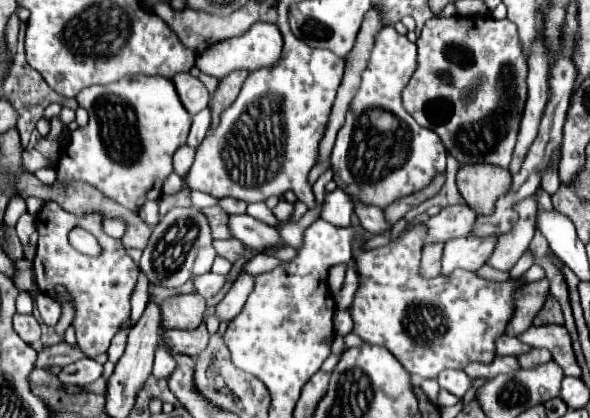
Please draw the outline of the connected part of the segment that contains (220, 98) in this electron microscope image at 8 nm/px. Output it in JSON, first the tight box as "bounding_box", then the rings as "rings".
{"bounding_box":[210,71,248,127],"rings":[[[232,71],[228,73],[218,89],[214,91],[212,95],[212,101],[210,101],[210,111],[212,111],[212,127],[218,125],[218,119],[220,119],[220,113],[238,97],[240,93],[240,87],[244,83],[244,79],[248,77],[248,71]]]}

